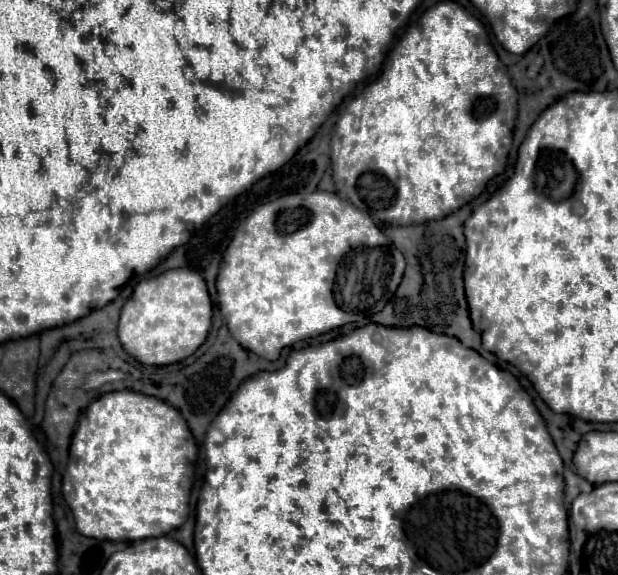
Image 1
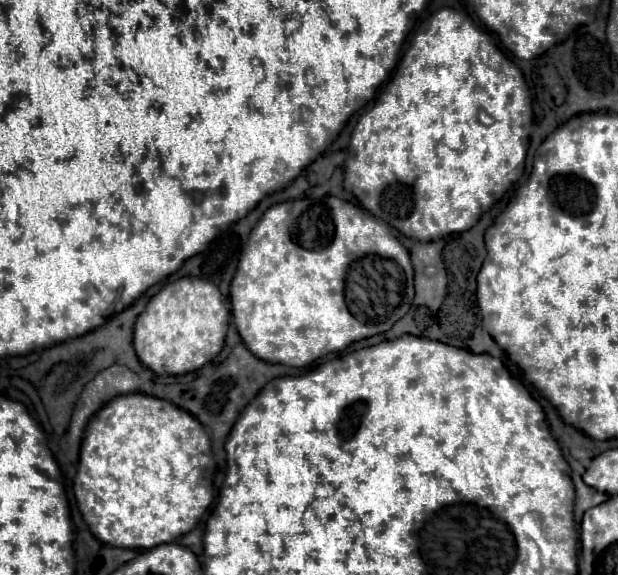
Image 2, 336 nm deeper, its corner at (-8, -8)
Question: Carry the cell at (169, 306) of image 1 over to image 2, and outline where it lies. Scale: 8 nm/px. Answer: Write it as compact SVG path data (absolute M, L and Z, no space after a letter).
M186 276L166 284L150 298L134 324L134 350L144 366L160 376L180 376L202 368L224 346L228 330L228 308L212 282Z

